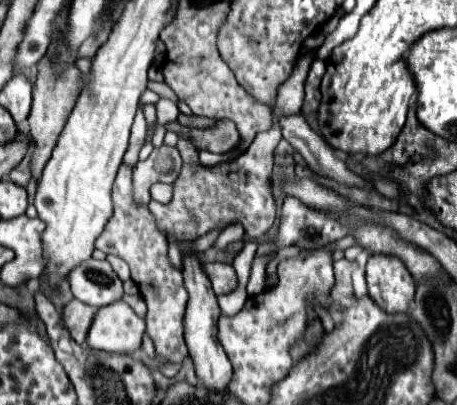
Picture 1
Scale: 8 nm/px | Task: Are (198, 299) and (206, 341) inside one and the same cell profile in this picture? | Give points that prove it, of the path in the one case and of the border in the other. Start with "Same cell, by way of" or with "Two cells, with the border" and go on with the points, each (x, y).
Same cell, by way of (198, 316)

